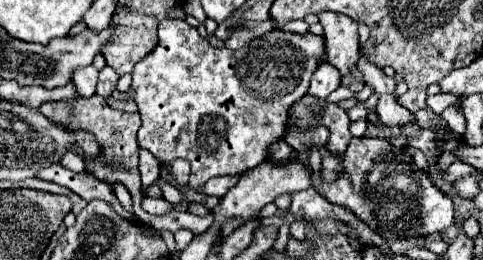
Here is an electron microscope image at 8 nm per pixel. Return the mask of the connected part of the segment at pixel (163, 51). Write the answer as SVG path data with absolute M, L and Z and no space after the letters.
M166 18L158 24L158 46L148 54L144 56L136 66L134 66L134 82L132 82L132 92L134 92L134 102L138 104L140 108L140 114L142 114L142 128L138 132L138 144L146 150L150 150L158 160L172 160L172 158L184 158L190 162L192 166L192 172L190 172L190 182L188 182L188 188L192 190L200 190L210 178L214 176L224 176L224 174L242 174L246 172L248 168L254 168L256 164L264 162L266 160L266 148L272 144L272 142L278 142L284 134L284 122L286 122L286 114L288 114L288 108L292 106L292 102L300 100L306 92L308 92L308 86L310 86L310 78L314 74L314 70L318 68L320 60L324 56L324 38L322 36L316 36L316 34L292 34L292 32L282 32L282 30L270 30L268 34L260 36L260 38L254 38L248 46L244 48L238 48L238 50L228 50L228 48L214 48L206 42L206 38L202 38L198 34L196 28L188 26L184 20L180 18Z

